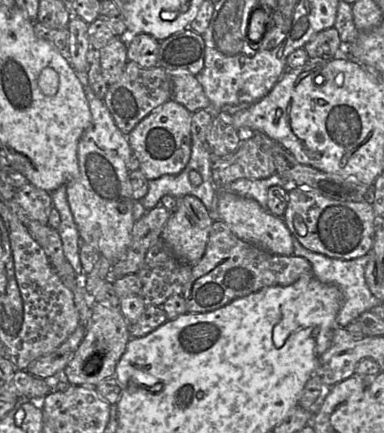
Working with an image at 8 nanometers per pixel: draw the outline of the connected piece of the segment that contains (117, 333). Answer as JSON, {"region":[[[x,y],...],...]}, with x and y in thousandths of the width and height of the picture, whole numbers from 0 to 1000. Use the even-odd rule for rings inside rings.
{"region":[[[247,697],[219,783],[164,855],[169,882],[182,889],[250,894],[271,875],[299,871],[302,845],[339,785],[336,748],[310,711]]]}

